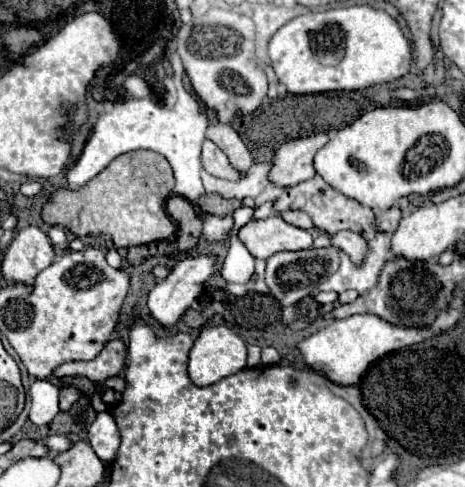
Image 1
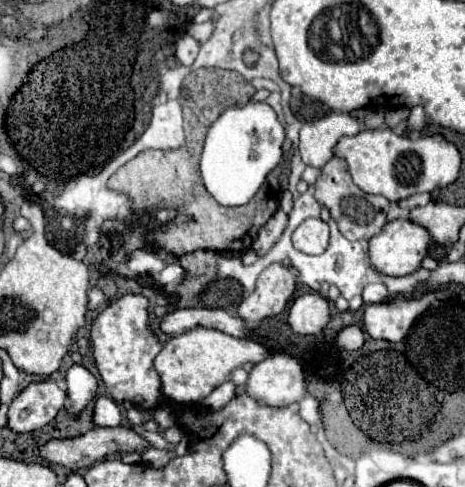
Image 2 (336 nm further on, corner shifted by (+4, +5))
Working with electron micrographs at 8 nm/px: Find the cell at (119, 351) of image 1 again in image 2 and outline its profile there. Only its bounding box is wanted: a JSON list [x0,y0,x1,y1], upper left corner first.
[9,379,67,433]

